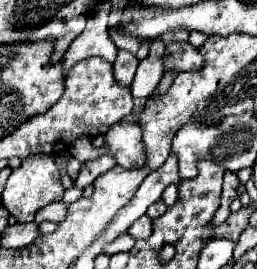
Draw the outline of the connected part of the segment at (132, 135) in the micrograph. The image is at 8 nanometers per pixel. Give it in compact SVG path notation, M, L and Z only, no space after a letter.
M118 122L106 132L106 144L122 168L140 166L144 162L144 142L136 122Z

